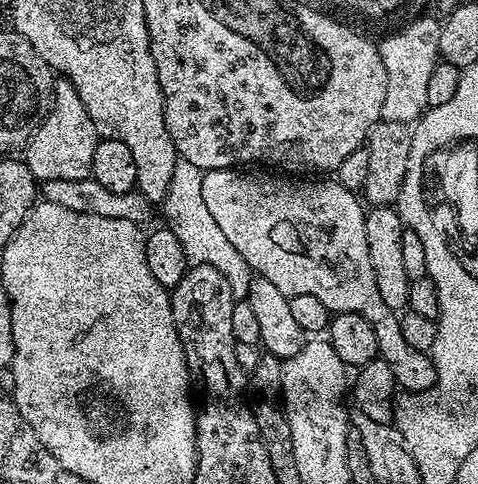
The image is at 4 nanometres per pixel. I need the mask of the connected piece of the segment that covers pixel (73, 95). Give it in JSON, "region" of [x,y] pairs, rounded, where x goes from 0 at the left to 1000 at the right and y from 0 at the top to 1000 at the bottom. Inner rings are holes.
{"region":[[[123,161],[111,174],[107,223],[96,244],[73,262],[44,322],[82,376],[111,368],[190,368],[195,310],[203,310],[209,287],[205,269],[195,260],[195,244],[186,244],[186,227],[178,227],[178,211],[169,211],[157,180],[142,165]]]}

